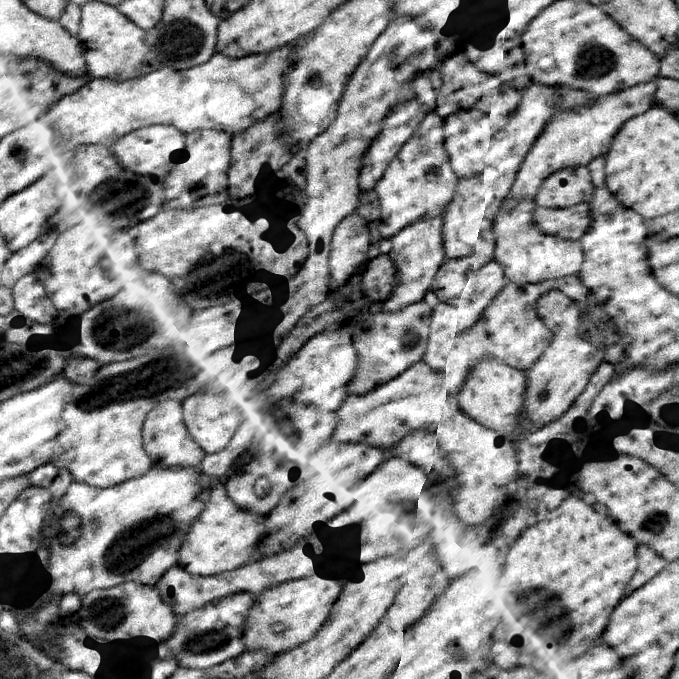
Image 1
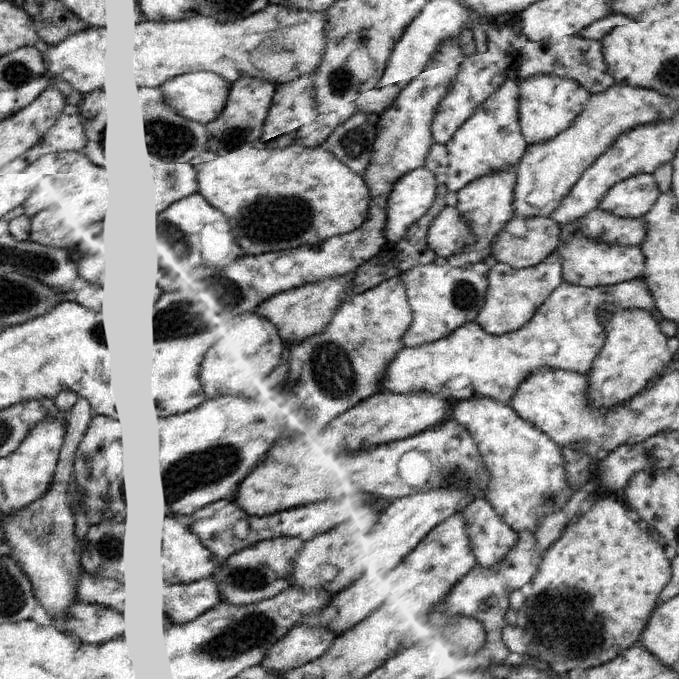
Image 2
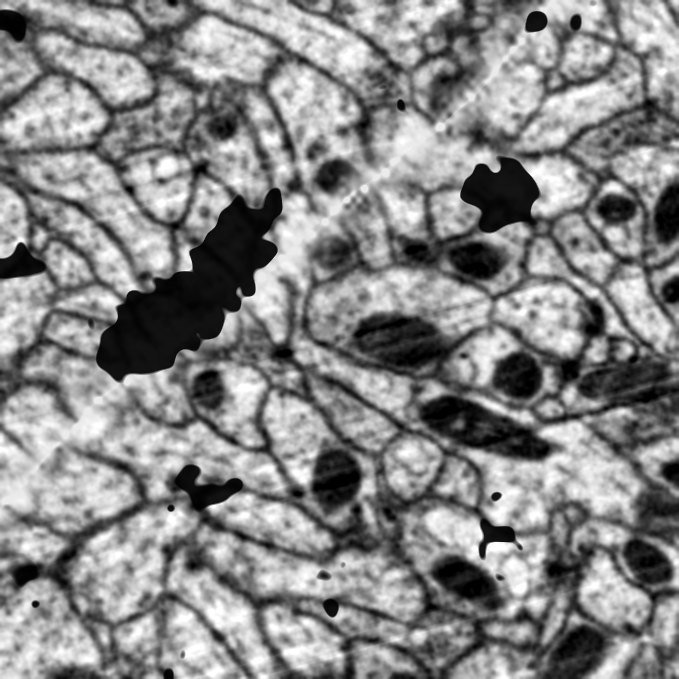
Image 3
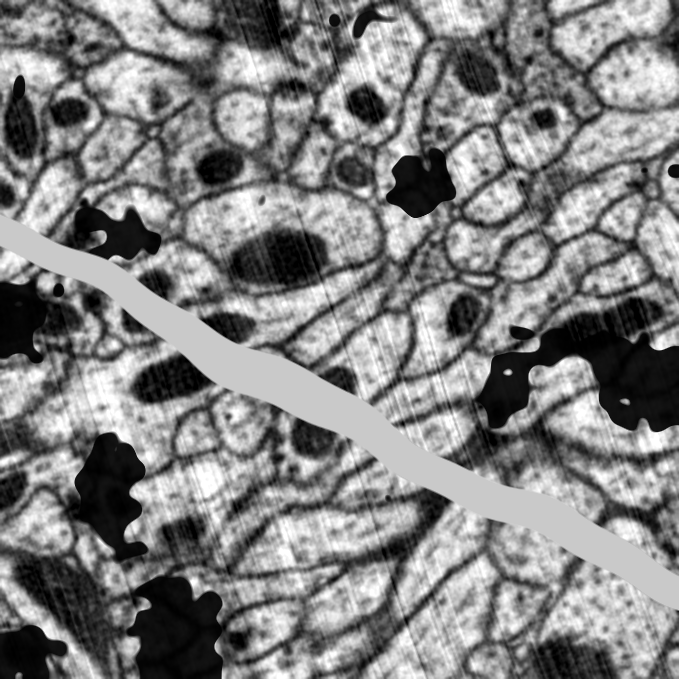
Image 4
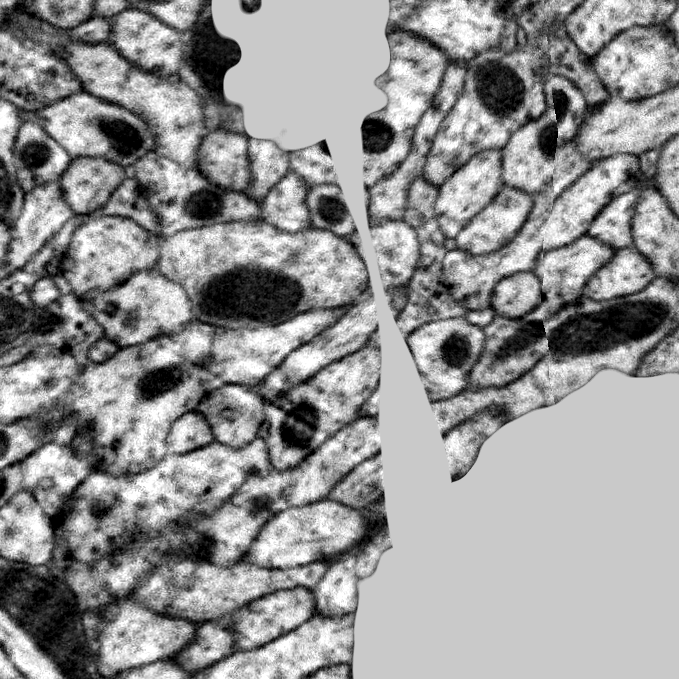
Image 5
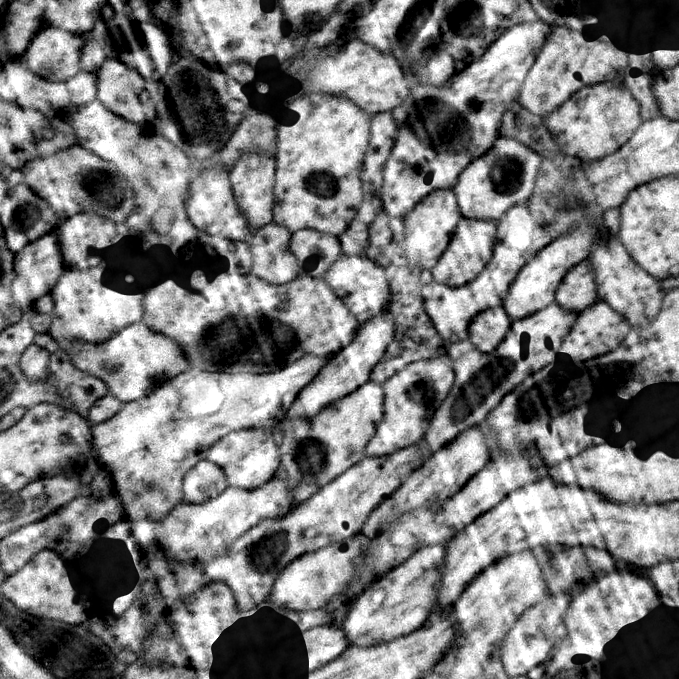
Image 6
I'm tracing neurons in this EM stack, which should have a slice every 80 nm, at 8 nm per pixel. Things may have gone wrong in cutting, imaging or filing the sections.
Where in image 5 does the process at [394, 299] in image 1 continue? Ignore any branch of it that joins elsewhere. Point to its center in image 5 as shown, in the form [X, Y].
[500, 222]

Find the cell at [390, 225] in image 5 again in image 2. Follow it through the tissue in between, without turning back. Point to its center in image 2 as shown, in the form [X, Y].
[412, 196]

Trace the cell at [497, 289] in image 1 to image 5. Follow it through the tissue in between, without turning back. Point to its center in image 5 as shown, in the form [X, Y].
[514, 344]

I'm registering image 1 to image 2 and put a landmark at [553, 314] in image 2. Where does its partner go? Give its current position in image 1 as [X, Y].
[497, 314]

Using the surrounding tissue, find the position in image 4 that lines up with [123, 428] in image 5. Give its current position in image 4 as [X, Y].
[132, 428]

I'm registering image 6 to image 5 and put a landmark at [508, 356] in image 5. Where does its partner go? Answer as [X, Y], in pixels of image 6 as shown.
[481, 393]

